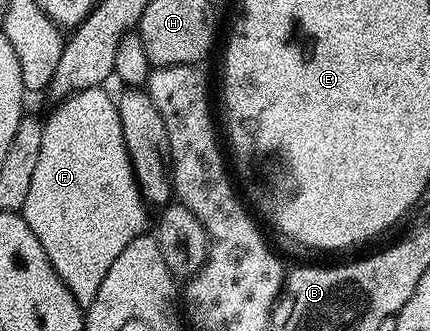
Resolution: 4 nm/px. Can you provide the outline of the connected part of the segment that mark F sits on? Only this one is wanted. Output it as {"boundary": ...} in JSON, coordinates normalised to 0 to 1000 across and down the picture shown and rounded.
{"boundary":[[[233,263],[177,278],[170,293],[174,317],[142,332],[140,356],[100,366],[95,468],[77,517],[67,592],[58,598],[49,634],[58,674],[67,674],[67,698],[86,710],[86,734],[105,746],[105,770],[114,770],[133,831],[153,855],[170,903],[188,927],[216,915],[219,891],[235,867],[253,807],[270,792],[272,770],[344,689],[347,622],[314,550],[300,456],[291,456],[291,408],[281,408],[281,360],[272,347],[267,305],[244,272]]]}

